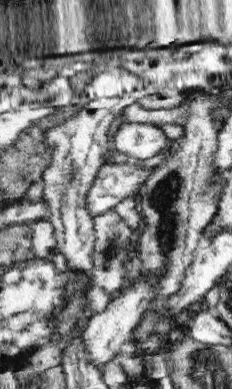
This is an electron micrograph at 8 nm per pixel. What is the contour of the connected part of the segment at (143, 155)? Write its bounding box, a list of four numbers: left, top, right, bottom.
[111,121,171,161]

